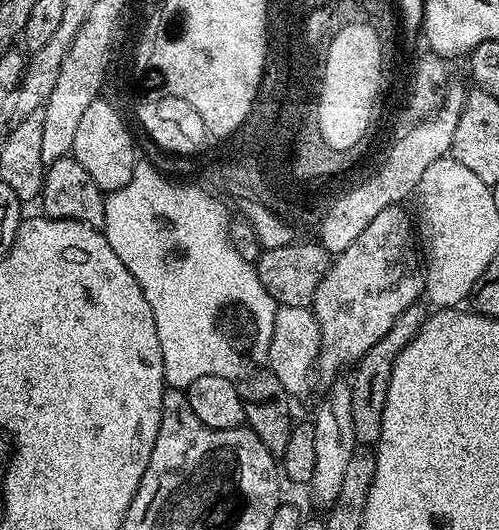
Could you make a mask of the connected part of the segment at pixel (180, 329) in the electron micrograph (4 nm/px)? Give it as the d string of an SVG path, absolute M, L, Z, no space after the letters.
M139 162L132 170L132 178L128 178L128 186L120 186L120 190L106 196L106 237L112 250L116 250L116 258L128 266L140 290L144 290L148 306L152 306L166 383L172 388L185 389L196 378L208 374L238 382L251 371L250 356L265 361L272 340L276 303L261 285L255 265L230 245L231 217L226 216L219 197L211 195L194 184L173 184L152 165Z

